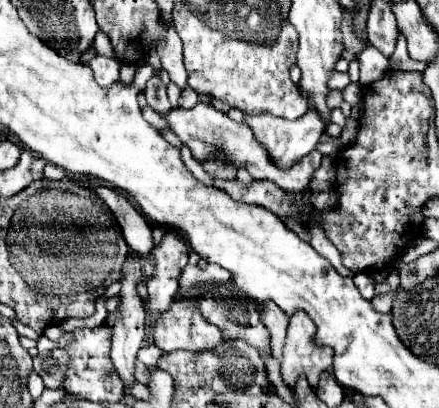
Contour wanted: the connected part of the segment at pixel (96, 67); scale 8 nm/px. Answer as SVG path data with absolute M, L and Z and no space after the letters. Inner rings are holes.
M97 55L89 61L91 69L95 71L95 81L101 85L101 87L107 87L115 81L119 81L119 67L121 63L111 59L111 57L103 57L103 55Z

